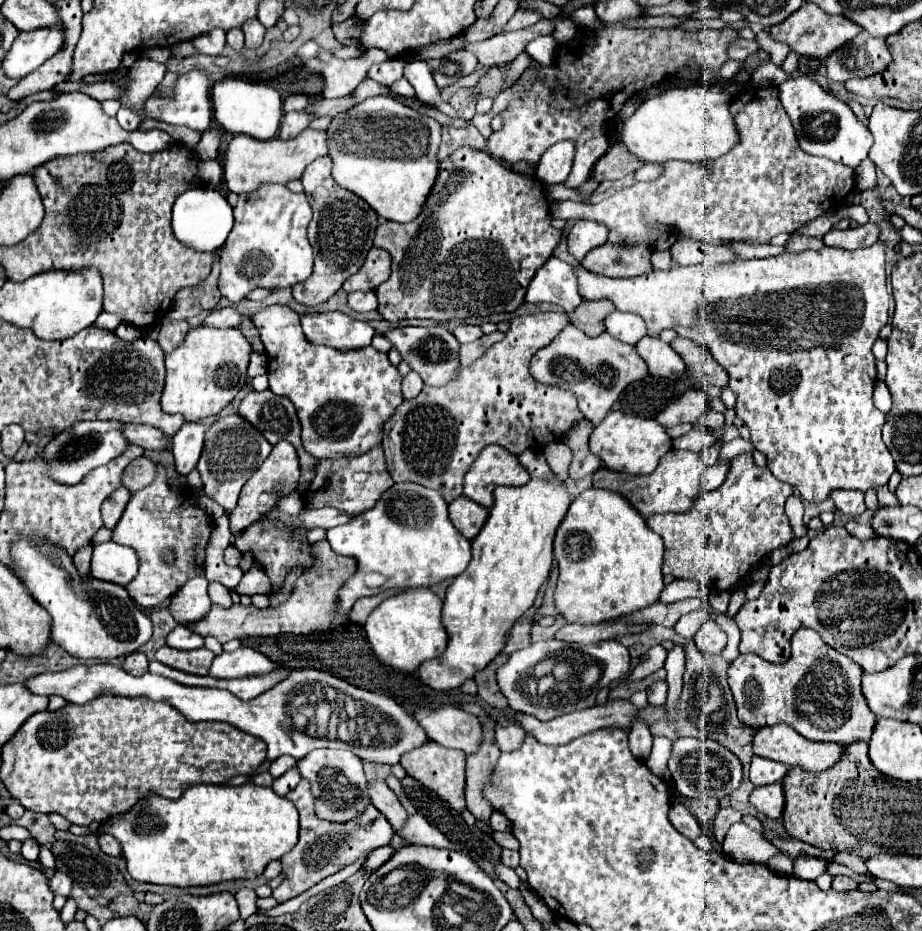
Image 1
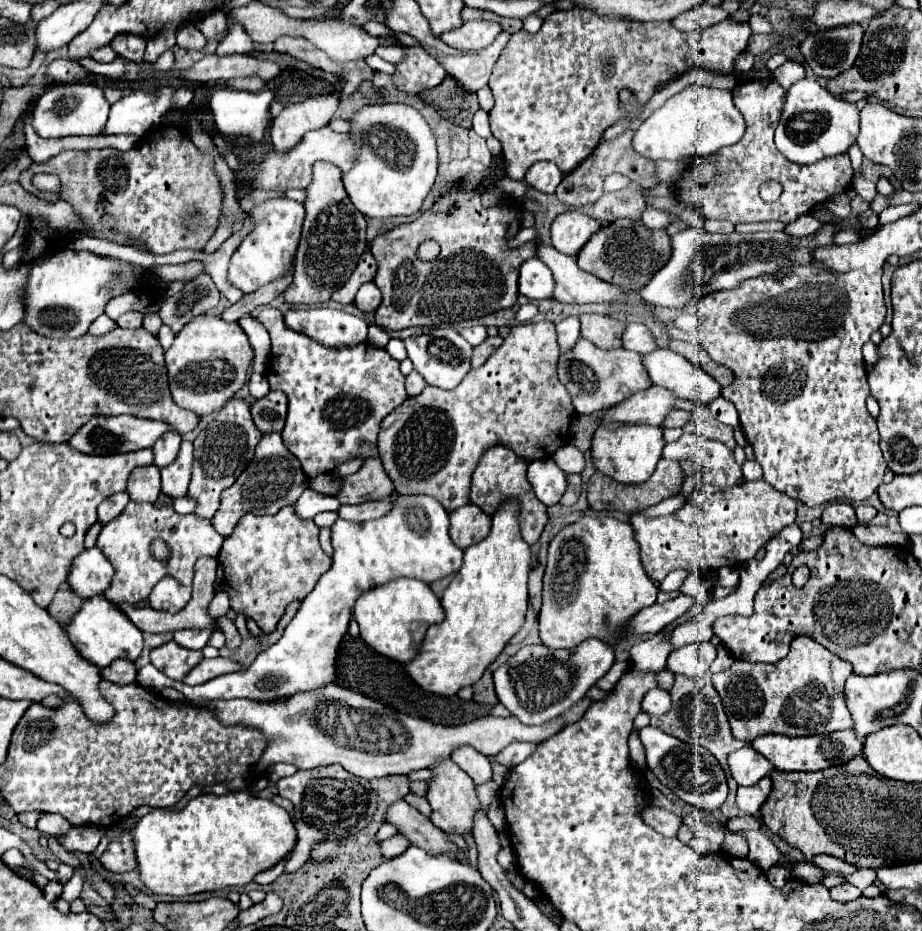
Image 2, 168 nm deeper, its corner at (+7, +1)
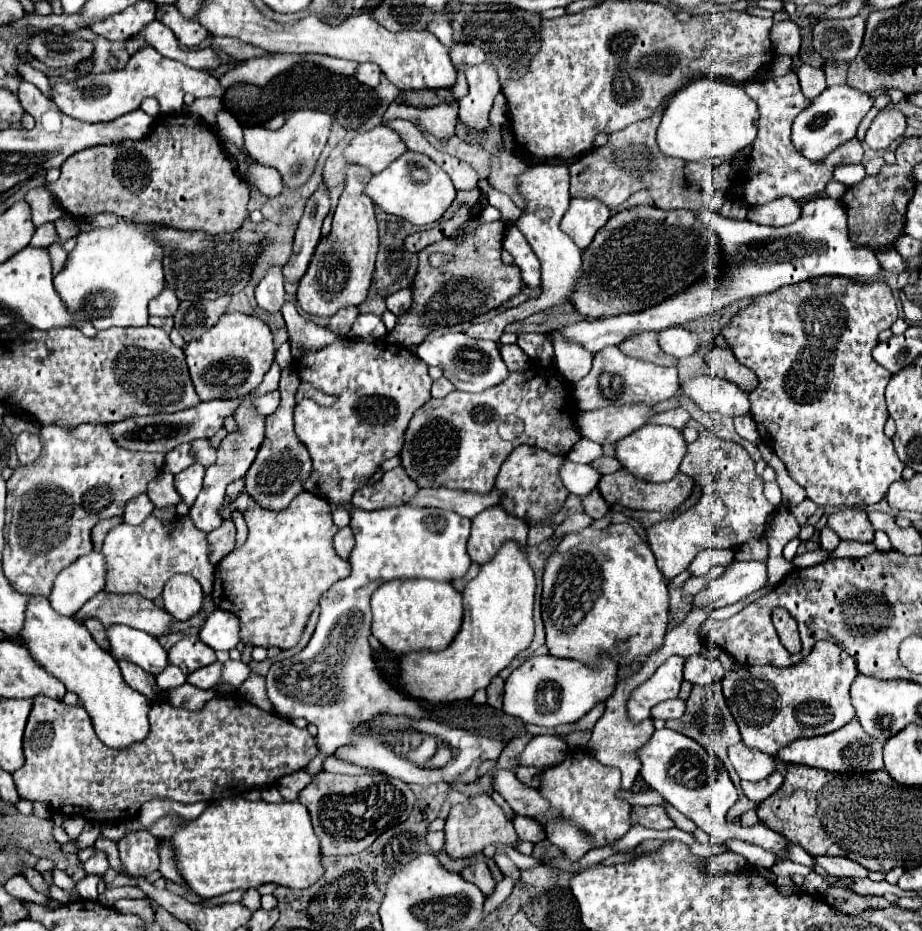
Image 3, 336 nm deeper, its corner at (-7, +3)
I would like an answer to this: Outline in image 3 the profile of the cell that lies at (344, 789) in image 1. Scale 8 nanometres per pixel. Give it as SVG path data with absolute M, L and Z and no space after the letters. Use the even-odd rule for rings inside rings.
M318 772L298 798L310 812L314 834L322 844L322 856L360 854L382 832L408 820L416 804L416 796L410 786L390 776L342 776L330 772Z

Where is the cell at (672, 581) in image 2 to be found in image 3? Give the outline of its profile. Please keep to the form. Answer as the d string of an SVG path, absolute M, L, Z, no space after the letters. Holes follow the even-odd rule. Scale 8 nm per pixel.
M728 548L726 550L702 550L694 558L694 562L692 562L692 566L688 570L692 572L692 576L704 576L704 574L708 574L708 570L712 566L716 566L716 564L722 564L724 566L732 558L734 558L734 552L730 552Z

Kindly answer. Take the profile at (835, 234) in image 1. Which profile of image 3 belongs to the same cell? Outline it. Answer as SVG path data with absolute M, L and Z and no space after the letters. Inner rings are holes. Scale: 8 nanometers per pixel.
M780 196L772 202L748 208L748 218L752 222L768 226L786 226L790 222L796 222L798 216L800 216L800 204L788 196Z

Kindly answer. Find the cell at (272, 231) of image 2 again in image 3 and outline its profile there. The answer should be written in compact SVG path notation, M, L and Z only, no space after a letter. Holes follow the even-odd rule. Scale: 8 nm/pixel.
M278 268L270 270L262 282L258 284L256 288L256 300L258 300L258 306L266 312L280 312L282 304L284 304L284 280L282 280L282 272Z

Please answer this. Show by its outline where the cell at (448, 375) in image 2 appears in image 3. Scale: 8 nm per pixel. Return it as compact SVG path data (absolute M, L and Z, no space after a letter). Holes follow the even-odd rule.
M448 332L438 338L424 340L418 346L416 356L424 360L428 366L438 366L444 372L444 376L458 390L464 390L464 392L484 392L490 386L498 386L508 378L508 368L500 358L500 346L492 340L468 338L462 332Z

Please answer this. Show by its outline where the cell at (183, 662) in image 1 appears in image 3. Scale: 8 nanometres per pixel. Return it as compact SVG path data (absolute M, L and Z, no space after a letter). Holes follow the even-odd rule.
M186 636L170 648L170 662L176 664L184 674L192 674L198 668L216 662L216 652L198 636Z

